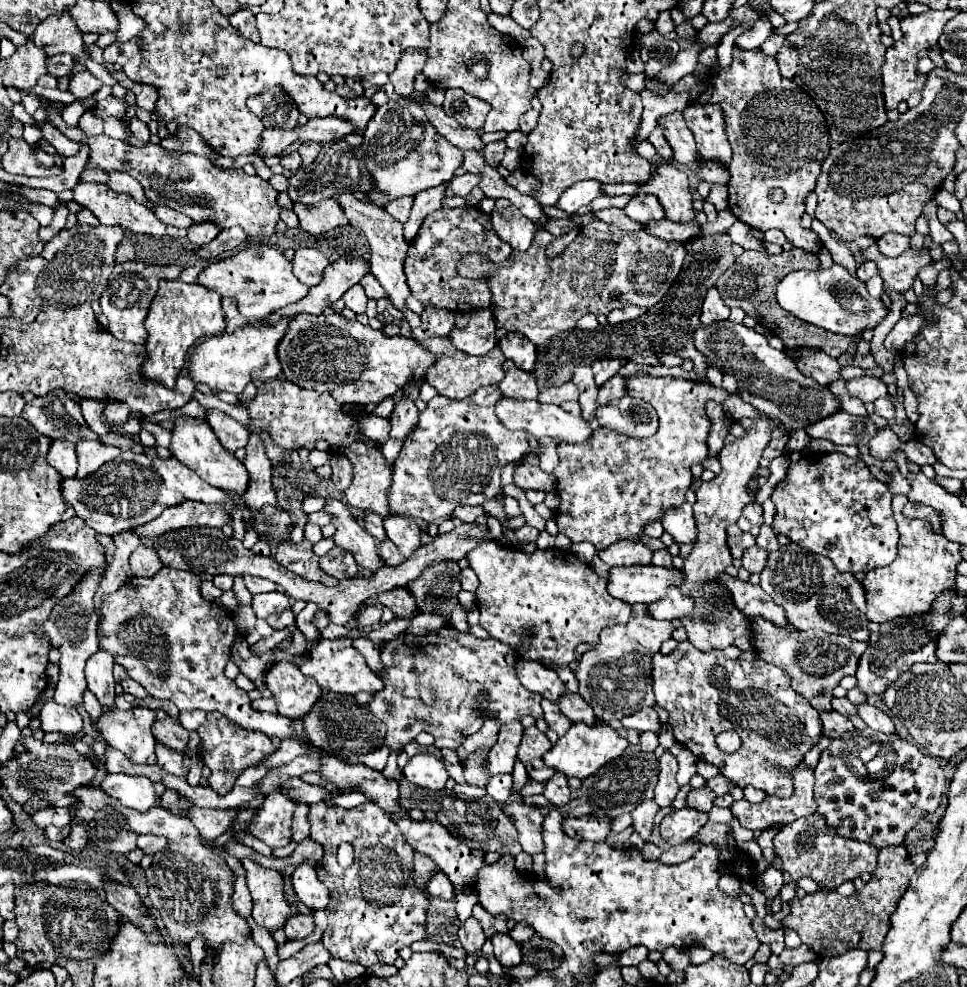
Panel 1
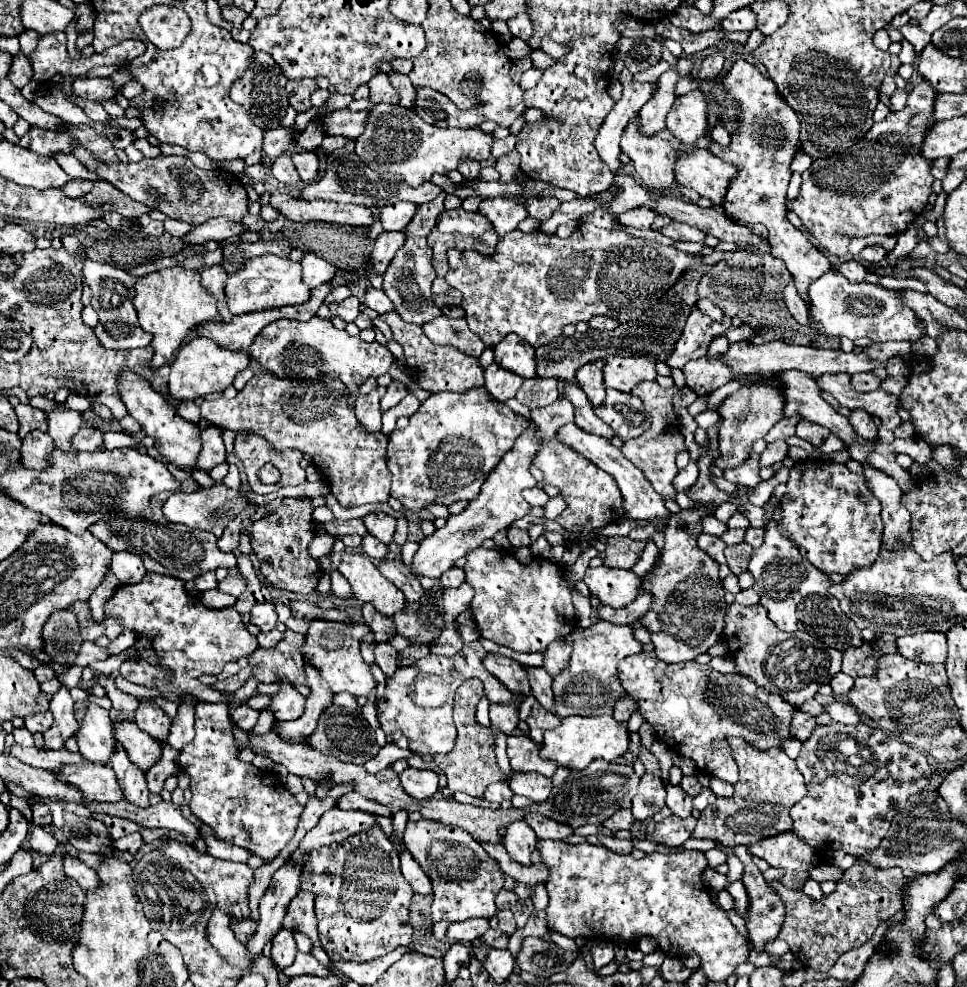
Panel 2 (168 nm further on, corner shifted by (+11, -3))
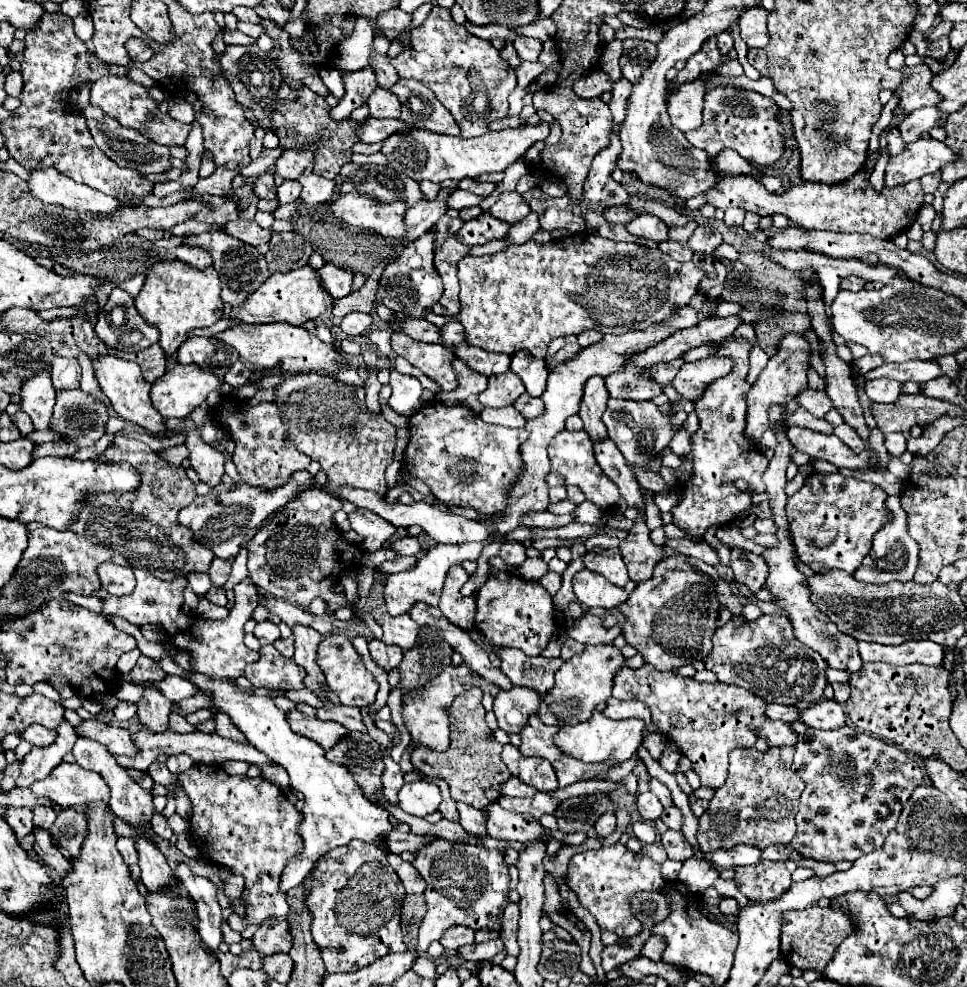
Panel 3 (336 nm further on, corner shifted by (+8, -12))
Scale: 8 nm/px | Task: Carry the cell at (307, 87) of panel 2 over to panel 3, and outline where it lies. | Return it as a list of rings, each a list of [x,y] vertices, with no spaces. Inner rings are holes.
[[[288,84],[280,86],[278,92],[278,104],[276,104],[276,112],[272,116],[272,130],[280,136],[280,146],[282,148],[298,148],[298,146],[308,146],[308,144],[318,144],[318,152],[316,152],[316,164],[314,164],[314,174],[324,176],[324,178],[334,178],[342,164],[350,162],[350,146],[356,140],[356,124],[352,118],[344,120],[344,124],[332,124],[332,120],[328,120],[328,112],[330,106],[326,104],[324,96],[318,96],[316,92],[312,92],[310,88],[300,88],[300,90],[292,90],[288,88]]]

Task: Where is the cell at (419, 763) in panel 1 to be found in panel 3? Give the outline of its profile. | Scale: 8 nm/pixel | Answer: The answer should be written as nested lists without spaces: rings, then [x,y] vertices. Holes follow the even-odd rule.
[[[432,780],[406,782],[398,792],[398,800],[398,806],[404,812],[420,818],[438,810],[438,804],[442,802],[440,788]]]

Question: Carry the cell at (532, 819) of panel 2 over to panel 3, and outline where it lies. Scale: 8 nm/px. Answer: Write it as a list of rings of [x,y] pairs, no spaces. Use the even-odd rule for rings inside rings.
[[[498,804],[482,808],[486,816],[488,834],[496,840],[518,840],[518,842],[544,842],[552,840],[552,832],[544,828],[536,818],[504,812]]]

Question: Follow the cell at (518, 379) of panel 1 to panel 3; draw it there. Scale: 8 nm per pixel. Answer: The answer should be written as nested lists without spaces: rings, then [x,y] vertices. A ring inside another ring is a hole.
[[[504,372],[488,378],[488,388],[478,396],[478,400],[490,408],[512,406],[524,392],[526,388],[522,380],[514,372]]]

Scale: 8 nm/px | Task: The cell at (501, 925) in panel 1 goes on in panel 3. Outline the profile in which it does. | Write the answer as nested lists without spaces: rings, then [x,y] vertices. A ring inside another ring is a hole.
[[[456,926],[456,928],[448,928],[448,932],[444,932],[444,936],[440,938],[440,944],[446,950],[458,950],[466,944],[474,942],[474,930],[472,928],[464,928],[464,926]]]

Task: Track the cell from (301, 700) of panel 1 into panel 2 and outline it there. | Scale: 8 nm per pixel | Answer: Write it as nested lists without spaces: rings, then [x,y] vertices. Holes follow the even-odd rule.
[[[279,681],[279,693],[273,695],[271,711],[279,721],[293,721],[303,715],[305,697],[299,695],[287,681]]]

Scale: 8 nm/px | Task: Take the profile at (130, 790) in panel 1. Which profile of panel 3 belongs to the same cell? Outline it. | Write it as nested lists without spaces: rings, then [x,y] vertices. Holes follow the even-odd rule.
[[[66,762],[58,764],[44,780],[32,784],[30,790],[60,806],[110,802],[110,788],[100,774]]]

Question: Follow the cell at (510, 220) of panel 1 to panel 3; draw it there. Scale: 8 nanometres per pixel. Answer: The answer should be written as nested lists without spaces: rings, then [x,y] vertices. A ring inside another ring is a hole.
[[[504,192],[498,198],[498,202],[490,208],[490,214],[496,216],[498,220],[506,222],[508,226],[514,226],[524,216],[530,214],[530,208],[528,208],[528,204],[524,204],[524,200],[520,200],[518,192]]]

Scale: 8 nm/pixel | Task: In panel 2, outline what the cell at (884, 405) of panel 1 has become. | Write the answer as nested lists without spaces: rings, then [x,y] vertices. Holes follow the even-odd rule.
[[[863,409],[853,411],[849,415],[849,423],[851,423],[851,427],[855,427],[859,437],[877,439],[877,427],[875,427],[875,423],[873,423],[873,419],[871,419],[871,415],[867,411],[863,411]]]

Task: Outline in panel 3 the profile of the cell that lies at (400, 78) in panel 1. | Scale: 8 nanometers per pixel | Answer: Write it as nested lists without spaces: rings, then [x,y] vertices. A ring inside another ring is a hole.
[[[376,88],[376,92],[368,98],[368,108],[372,118],[398,118],[402,104],[396,100],[396,94]]]

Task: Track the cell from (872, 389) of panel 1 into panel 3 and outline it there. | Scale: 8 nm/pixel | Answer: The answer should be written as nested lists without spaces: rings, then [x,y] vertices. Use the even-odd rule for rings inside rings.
[[[878,378],[864,384],[864,392],[872,402],[896,402],[900,394],[900,382]]]

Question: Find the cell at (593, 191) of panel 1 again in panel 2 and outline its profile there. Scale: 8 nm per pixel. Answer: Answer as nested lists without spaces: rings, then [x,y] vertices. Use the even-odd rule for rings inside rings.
[[[531,197],[525,201],[525,209],[529,213],[529,217],[533,219],[539,219],[539,221],[545,221],[553,215],[553,211],[559,207],[559,201],[549,197],[549,199],[537,199],[537,197]]]

